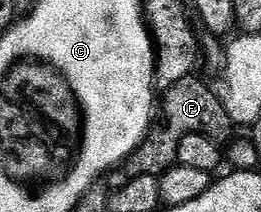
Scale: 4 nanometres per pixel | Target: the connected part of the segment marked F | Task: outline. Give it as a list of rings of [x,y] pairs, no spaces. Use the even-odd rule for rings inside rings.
[[[194,75],[187,79],[179,79],[179,83],[175,83],[175,87],[164,90],[159,97],[159,112],[156,114],[155,120],[152,122],[151,128],[141,141],[140,147],[129,156],[123,163],[123,169],[129,177],[138,177],[139,175],[151,175],[160,178],[162,174],[168,172],[175,165],[177,152],[179,151],[179,139],[183,139],[183,135],[191,135],[192,133],[202,133],[207,135],[213,141],[225,143],[234,136],[235,124],[225,110],[225,102],[205,81],[200,81],[200,76]]]

